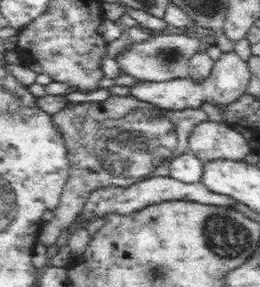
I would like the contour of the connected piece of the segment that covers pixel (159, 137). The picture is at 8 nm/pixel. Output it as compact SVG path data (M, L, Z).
M120 95L102 102L69 103L65 110L52 116L66 141L72 172L60 204L53 211L54 217L42 222L37 235L47 247L61 241L66 228L76 221L89 194L98 186L129 187L146 177L169 176L166 161L188 153L193 126L209 118L199 106L166 111Z

